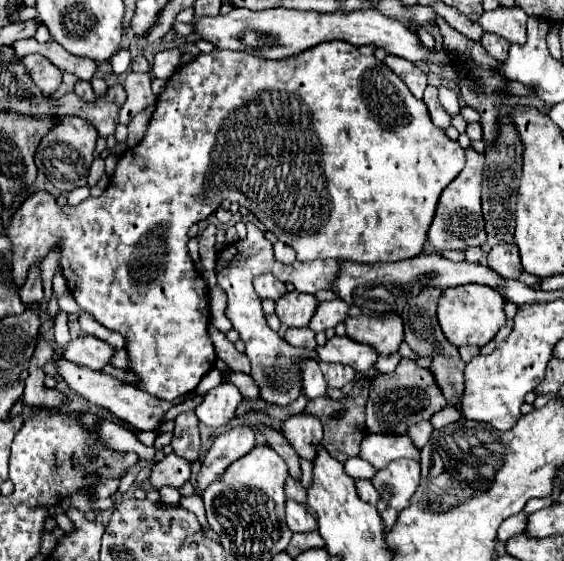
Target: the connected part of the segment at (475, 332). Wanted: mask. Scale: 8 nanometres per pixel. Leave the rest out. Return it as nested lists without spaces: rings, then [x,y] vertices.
[[[464,284],[464,286],[456,286],[456,288],[446,288],[442,292],[442,298],[438,304],[438,320],[440,320],[440,328],[442,328],[444,336],[456,348],[468,346],[468,344],[484,346],[506,324],[504,298],[498,290],[486,288],[482,284]]]

